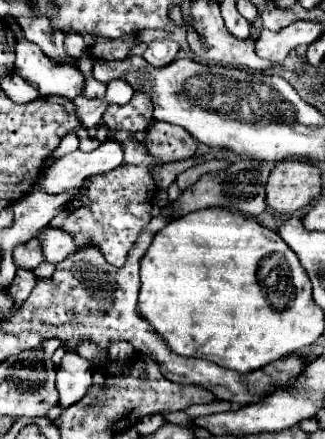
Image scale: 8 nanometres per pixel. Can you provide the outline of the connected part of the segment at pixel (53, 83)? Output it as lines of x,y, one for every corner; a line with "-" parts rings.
20,39
16,45
16,73
36,85
36,89
46,95
62,95
74,99
84,89
84,73
74,61
52,61
42,49
28,41

